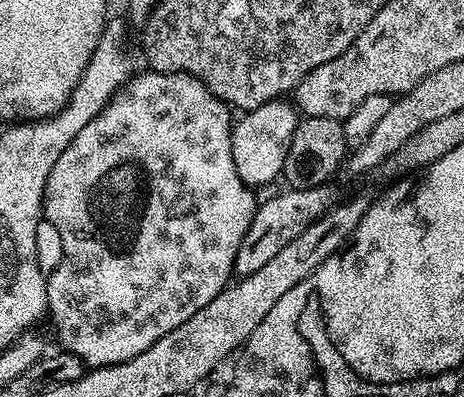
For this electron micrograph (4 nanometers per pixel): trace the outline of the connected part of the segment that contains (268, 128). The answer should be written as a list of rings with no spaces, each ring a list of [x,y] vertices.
[[[287,99],[271,100],[254,110],[244,112],[232,126],[232,158],[238,178],[253,190],[281,175],[290,138],[298,123],[298,112]]]

